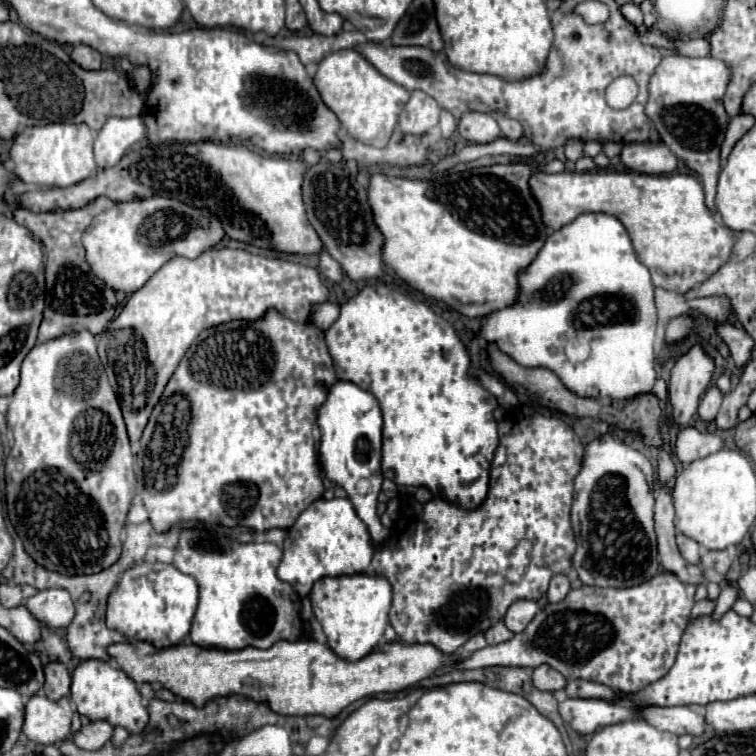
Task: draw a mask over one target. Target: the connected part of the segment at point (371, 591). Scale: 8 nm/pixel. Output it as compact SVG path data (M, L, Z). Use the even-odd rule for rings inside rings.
M347 574L335 578L321 578L313 584L311 604L317 622L323 626L329 648L343 656L345 660L361 660L367 656L377 642L383 638L385 626L389 622L391 608L391 584L377 574Z

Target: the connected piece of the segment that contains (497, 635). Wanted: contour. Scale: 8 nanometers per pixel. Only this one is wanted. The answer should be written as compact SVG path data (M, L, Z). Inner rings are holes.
M501 620L485 632L485 640L487 640L487 644L501 644L501 642L511 640L511 636L513 636L513 632L511 632Z

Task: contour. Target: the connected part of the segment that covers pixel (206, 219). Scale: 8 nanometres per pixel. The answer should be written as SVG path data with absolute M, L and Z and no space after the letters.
M153 196L135 202L117 202L97 214L83 234L85 260L93 274L111 290L131 294L139 290L173 256L197 258L223 238L223 228L205 208L193 208L173 198Z

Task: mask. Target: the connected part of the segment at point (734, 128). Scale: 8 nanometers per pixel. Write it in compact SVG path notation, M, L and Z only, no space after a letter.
M739 114L735 118L731 118L729 122L729 128L727 128L727 136L725 136L725 142L723 142L723 148L721 148L721 160L725 160L729 156L729 152L733 150L735 142L755 124L755 118L751 114Z

